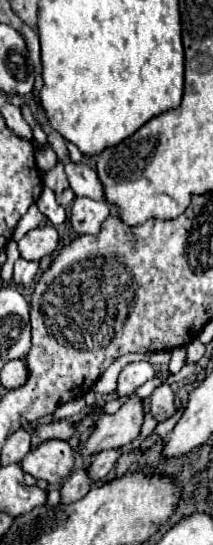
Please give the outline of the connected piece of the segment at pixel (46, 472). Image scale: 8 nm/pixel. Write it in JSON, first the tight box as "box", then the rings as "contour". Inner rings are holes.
{"box":[21,441,73,485],"contour":[[[45,441],[45,445],[39,445],[21,461],[25,473],[33,475],[35,479],[43,479],[51,485],[69,479],[73,465],[73,449],[67,441]]]}

